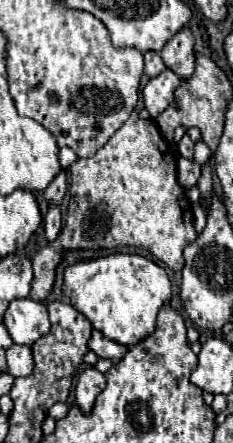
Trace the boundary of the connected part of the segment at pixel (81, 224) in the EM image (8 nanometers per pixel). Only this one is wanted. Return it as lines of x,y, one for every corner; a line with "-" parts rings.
132,112
130,118
124,122
124,126
110,138
110,142
104,148
100,148
92,158
78,158
70,166
70,176
72,176
70,180
72,198
68,204
64,228
52,244
38,250
34,256
34,282
30,292
32,300
44,302
48,298
48,294
54,288
56,268
62,262
64,254
72,250
112,250
118,246
132,246
148,250
172,270
184,268
182,250
188,244
192,244
192,240
196,240
198,236
192,226
194,214
184,188
180,188
178,184
176,160
172,158
170,148
162,138
154,120
142,120
138,112

